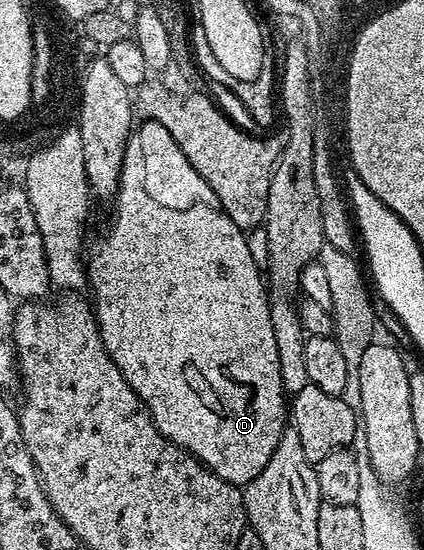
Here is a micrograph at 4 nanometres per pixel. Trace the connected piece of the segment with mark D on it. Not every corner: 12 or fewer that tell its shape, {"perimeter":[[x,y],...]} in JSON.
{"perimeter":[[126,146],[85,259],[108,356],[235,484],[283,430],[268,286]]}

